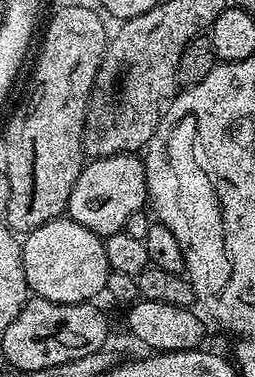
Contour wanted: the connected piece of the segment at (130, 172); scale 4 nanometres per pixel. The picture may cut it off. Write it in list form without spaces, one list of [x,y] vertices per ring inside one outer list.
[[[122,154],[91,158],[76,177],[68,208],[69,218],[75,219],[84,229],[100,236],[115,235],[125,228],[132,213],[147,206],[146,165],[137,154]]]

